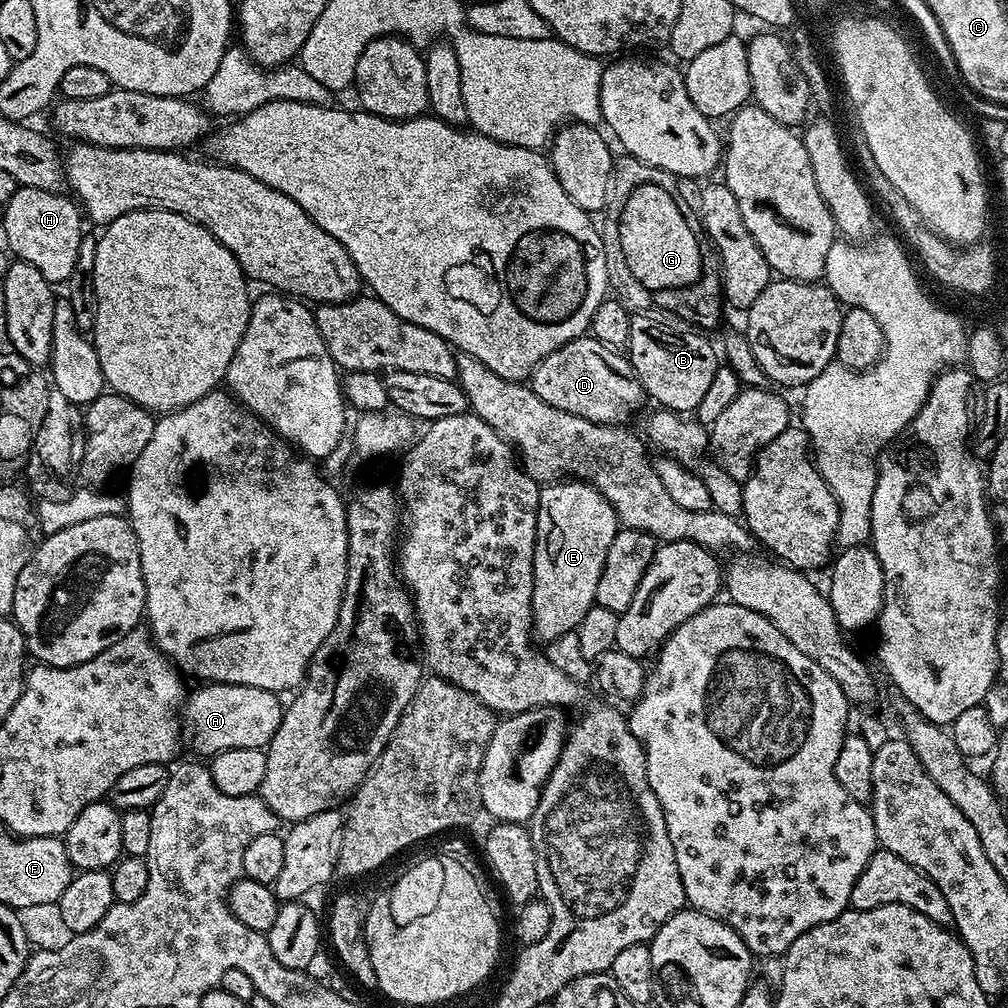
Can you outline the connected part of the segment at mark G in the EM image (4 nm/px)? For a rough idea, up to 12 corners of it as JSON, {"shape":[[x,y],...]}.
{"shape":[[638,186],[618,223],[627,275],[649,293],[696,276],[685,209]]}

